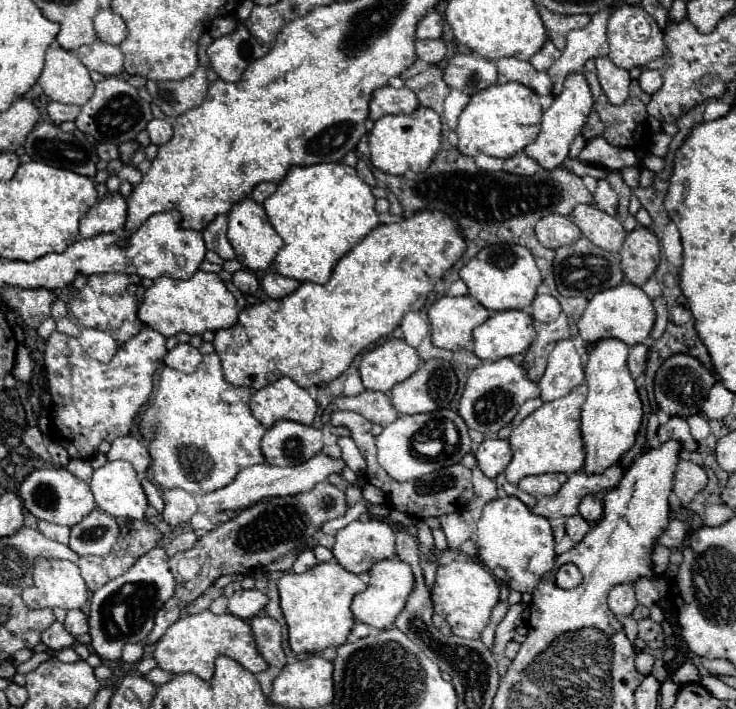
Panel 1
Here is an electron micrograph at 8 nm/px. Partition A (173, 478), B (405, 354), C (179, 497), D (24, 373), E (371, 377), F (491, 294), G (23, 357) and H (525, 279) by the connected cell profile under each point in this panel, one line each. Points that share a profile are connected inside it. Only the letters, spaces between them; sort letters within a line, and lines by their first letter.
A
B E
C
D G
F H

